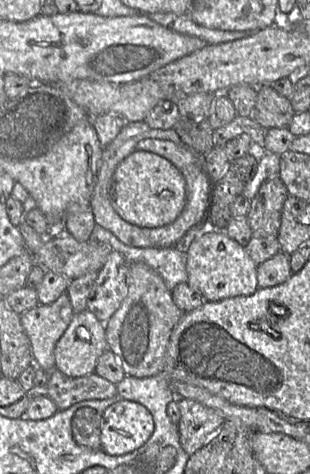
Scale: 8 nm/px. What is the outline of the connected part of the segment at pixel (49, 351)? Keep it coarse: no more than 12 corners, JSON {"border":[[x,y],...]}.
{"border":[[64,292],[20,314],[33,363],[55,369],[54,348],[74,315]]}

